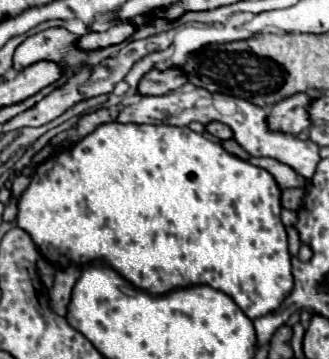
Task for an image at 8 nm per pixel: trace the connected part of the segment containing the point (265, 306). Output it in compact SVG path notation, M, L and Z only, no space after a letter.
M108 122L98 126L92 134L76 142L72 148L58 152L56 156L50 156L42 164L38 164L32 172L32 182L24 190L24 194L18 198L18 216L16 226L28 232L28 236L34 240L34 244L40 248L40 254L50 260L48 264L54 270L66 270L70 266L86 266L94 260L104 260L110 268L114 268L122 278L126 278L130 284L140 288L142 292L150 292L154 296L162 296L174 288L184 286L198 286L208 284L224 294L228 294L248 318L260 318L276 310L282 300L290 294L294 286L292 278L292 266L290 266L290 252L288 252L288 238L284 224L280 222L280 188L276 180L264 170L258 168L246 160L240 160L226 152L218 142L208 140L202 134L192 132L190 128L182 126L168 126L168 124L120 124L120 122Z

